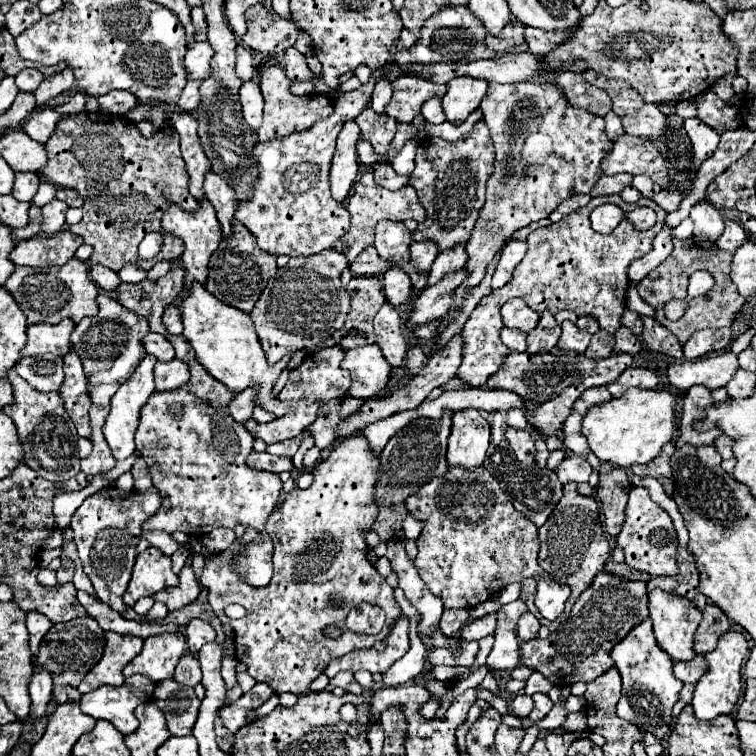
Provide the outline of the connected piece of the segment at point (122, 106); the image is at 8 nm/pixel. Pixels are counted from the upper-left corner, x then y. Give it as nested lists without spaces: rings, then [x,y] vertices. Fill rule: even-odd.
[[[110,91],[106,95],[100,95],[96,101],[106,113],[126,113],[138,103],[136,97],[128,91]]]

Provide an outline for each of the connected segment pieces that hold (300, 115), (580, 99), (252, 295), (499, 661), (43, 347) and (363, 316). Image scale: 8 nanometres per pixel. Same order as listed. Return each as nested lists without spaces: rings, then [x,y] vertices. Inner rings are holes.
[[[278,65],[266,67],[260,75],[260,89],[264,95],[264,121],[258,129],[258,139],[260,141],[270,141],[276,137],[288,137],[292,133],[300,133],[304,129],[310,129],[316,121],[326,119],[334,111],[334,99],[328,95],[294,95],[290,91],[292,81],[286,77],[284,69]]]
[[[572,71],[558,73],[554,83],[562,89],[570,107],[582,107],[600,117],[604,117],[612,107],[608,93],[604,89],[598,89],[598,87],[590,85],[588,81],[584,81],[582,75],[578,75],[578,73],[572,73]]]
[[[232,221],[232,235],[230,237],[222,237],[216,253],[212,253],[210,263],[208,263],[208,281],[206,281],[206,289],[220,301],[242,309],[246,313],[252,311],[254,303],[258,301],[260,293],[264,291],[264,285],[268,283],[268,279],[272,275],[276,275],[278,267],[276,267],[276,257],[262,251],[256,245],[256,237],[252,237],[252,233],[240,223],[240,221]]]
[[[522,599],[502,605],[498,609],[498,627],[496,627],[496,643],[486,659],[488,673],[482,681],[482,687],[498,695],[498,681],[494,679],[496,671],[512,671],[520,665],[520,641],[516,637],[516,623],[520,615],[526,611],[526,603]]]
[[[64,319],[58,325],[38,323],[28,325],[28,343],[22,349],[22,355],[40,355],[40,353],[56,353],[66,355],[72,349],[70,335],[74,331],[74,323]]]
[[[354,275],[346,287],[346,293],[350,297],[350,313],[344,323],[344,329],[334,333],[336,345],[340,349],[354,349],[360,345],[374,343],[372,319],[380,305],[386,303],[380,279]]]

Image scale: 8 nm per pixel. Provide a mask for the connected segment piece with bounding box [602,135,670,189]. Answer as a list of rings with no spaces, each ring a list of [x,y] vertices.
[[[622,135],[612,151],[602,161],[604,175],[630,173],[630,175],[648,175],[662,189],[670,189],[666,161],[652,141]]]

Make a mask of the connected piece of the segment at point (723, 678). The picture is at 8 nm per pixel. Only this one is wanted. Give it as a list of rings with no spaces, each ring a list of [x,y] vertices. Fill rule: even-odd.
[[[726,631],[720,639],[716,649],[704,653],[706,657],[706,673],[700,677],[700,681],[696,683],[694,689],[694,699],[692,699],[692,707],[694,707],[694,715],[698,719],[710,721],[718,715],[730,715],[734,705],[738,703],[740,691],[742,691],[742,663],[746,659],[748,653],[748,641],[740,631]]]

